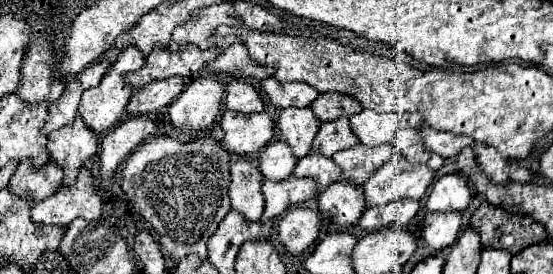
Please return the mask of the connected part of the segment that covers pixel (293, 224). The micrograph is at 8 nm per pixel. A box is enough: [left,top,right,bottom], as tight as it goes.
[280,207,322,255]

